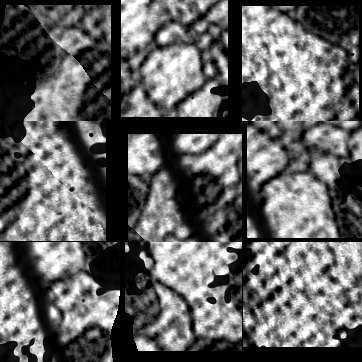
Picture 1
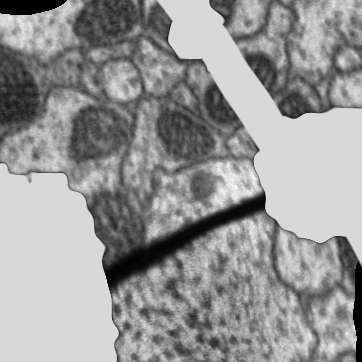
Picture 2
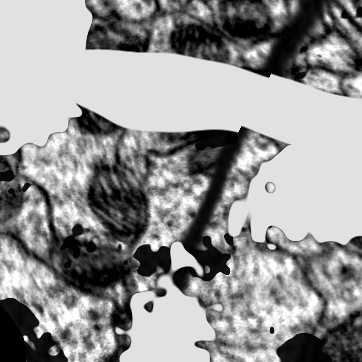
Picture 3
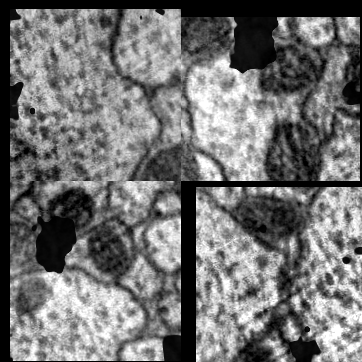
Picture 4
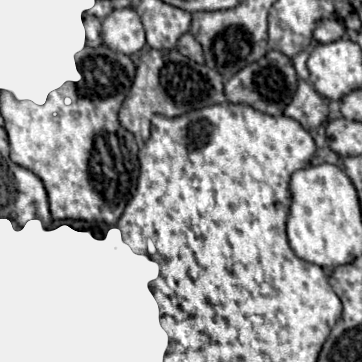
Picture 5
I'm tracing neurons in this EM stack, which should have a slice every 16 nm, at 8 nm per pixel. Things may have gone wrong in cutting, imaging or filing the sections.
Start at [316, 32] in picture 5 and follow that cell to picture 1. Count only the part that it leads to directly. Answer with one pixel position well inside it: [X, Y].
[171, 34]

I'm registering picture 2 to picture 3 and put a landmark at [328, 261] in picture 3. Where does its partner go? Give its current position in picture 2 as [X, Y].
[326, 301]

